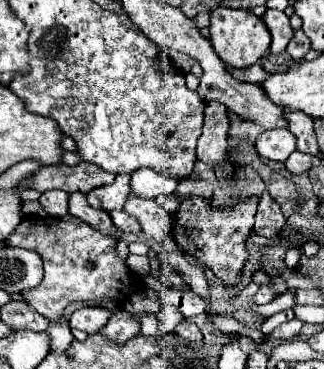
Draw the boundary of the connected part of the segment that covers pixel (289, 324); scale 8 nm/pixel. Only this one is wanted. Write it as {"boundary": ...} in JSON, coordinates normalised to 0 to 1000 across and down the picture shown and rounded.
{"boundary":[[[907,859],[901,870],[883,870],[883,875],[870,875],[864,886],[852,886],[840,902],[815,908],[815,924],[833,924],[833,919],[870,919],[870,924],[895,924],[901,913],[926,908],[932,881],[938,881],[938,870],[926,870],[926,864],[914,864],[914,859]]]}

